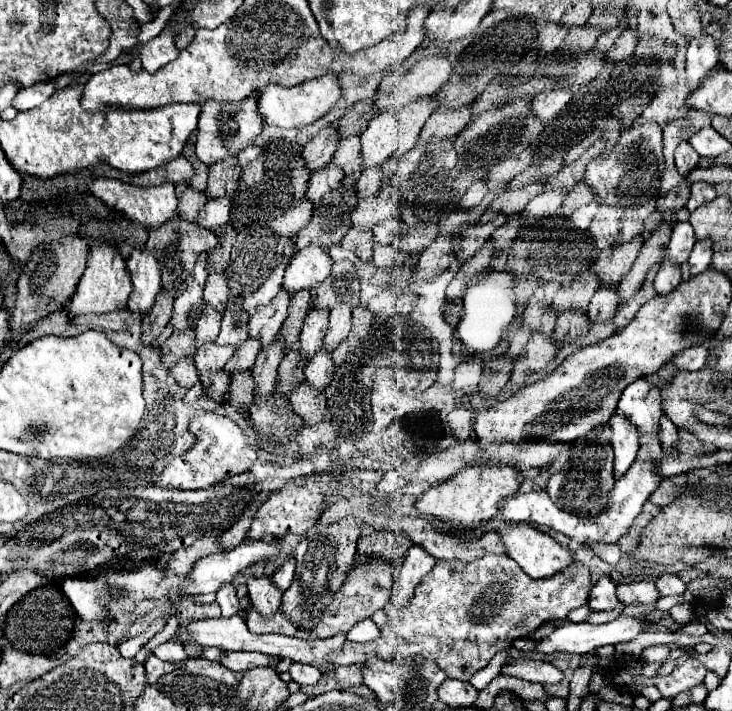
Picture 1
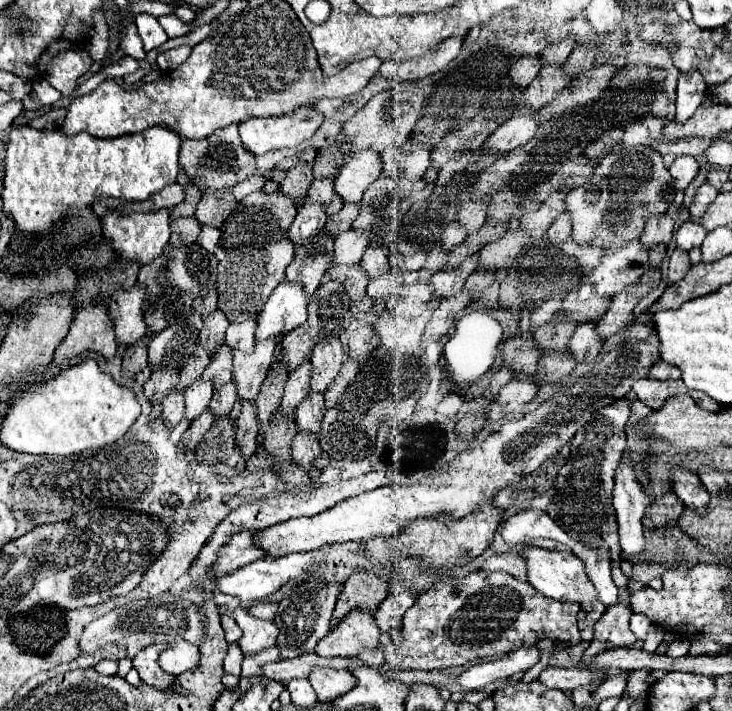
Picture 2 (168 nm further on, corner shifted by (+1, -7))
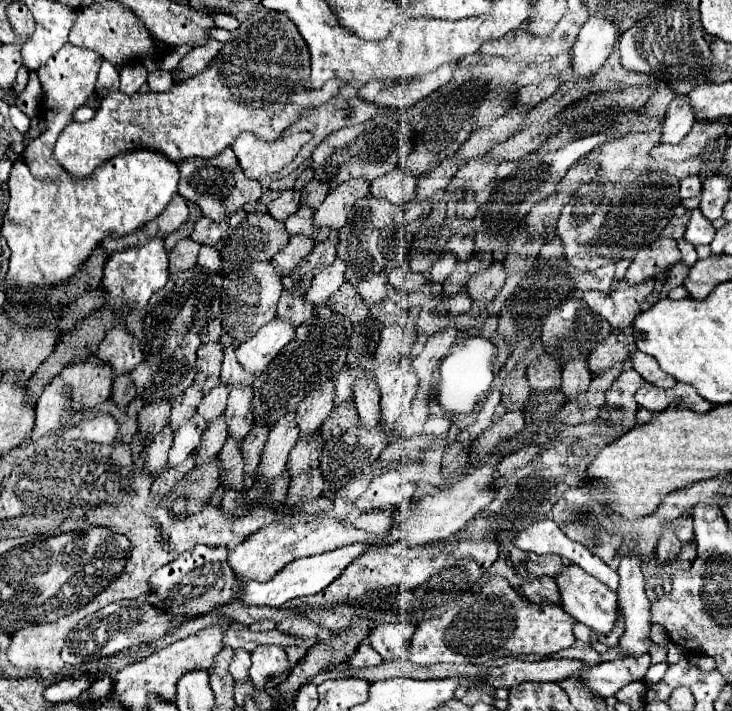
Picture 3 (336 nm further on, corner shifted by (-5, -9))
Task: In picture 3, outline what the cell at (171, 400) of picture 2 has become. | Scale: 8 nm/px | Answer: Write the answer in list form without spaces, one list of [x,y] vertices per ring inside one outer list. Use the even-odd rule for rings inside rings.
[[[165,426],[153,440],[151,444],[145,448],[145,470],[153,476],[157,476],[165,464],[167,464],[167,454],[169,448],[173,444],[173,434],[169,430],[169,426]]]

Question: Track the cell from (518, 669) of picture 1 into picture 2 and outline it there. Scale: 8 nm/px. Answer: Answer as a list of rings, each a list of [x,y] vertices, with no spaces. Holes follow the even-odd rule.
[[[547,666],[539,674],[537,682],[541,682],[543,686],[559,688],[559,690],[575,690],[579,686],[587,686],[587,684],[593,684],[593,682],[603,682],[605,678],[607,678],[607,674],[601,672],[601,670],[589,672],[589,670],[579,670],[579,668],[563,670],[563,668]]]

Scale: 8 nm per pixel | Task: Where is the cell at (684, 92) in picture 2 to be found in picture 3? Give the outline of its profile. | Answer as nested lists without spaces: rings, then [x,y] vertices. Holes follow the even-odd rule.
[[[675,96],[661,124],[661,144],[677,144],[683,140],[689,134],[693,122],[693,110],[687,104],[685,96]]]

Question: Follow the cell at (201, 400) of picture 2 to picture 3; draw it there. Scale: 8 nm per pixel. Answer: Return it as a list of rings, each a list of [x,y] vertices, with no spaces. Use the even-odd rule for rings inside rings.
[[[191,416],[191,420],[187,420],[183,428],[179,428],[179,432],[173,438],[173,446],[169,450],[167,468],[175,468],[185,462],[185,458],[199,446],[203,430],[205,430],[205,422],[199,416]]]

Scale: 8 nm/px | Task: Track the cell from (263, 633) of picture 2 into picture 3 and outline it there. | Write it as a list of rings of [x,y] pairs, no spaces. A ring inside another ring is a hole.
[[[261,646],[251,652],[251,682],[255,688],[269,690],[273,686],[273,678],[279,674],[287,674],[289,660],[283,648],[279,646]]]

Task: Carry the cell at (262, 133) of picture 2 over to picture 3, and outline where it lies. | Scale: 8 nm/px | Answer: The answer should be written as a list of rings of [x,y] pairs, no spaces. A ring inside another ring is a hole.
[[[243,132],[231,148],[239,160],[239,166],[243,168],[243,174],[253,180],[263,180],[265,176],[285,168],[309,140],[309,132],[299,132],[289,138],[261,144],[251,132]]]

